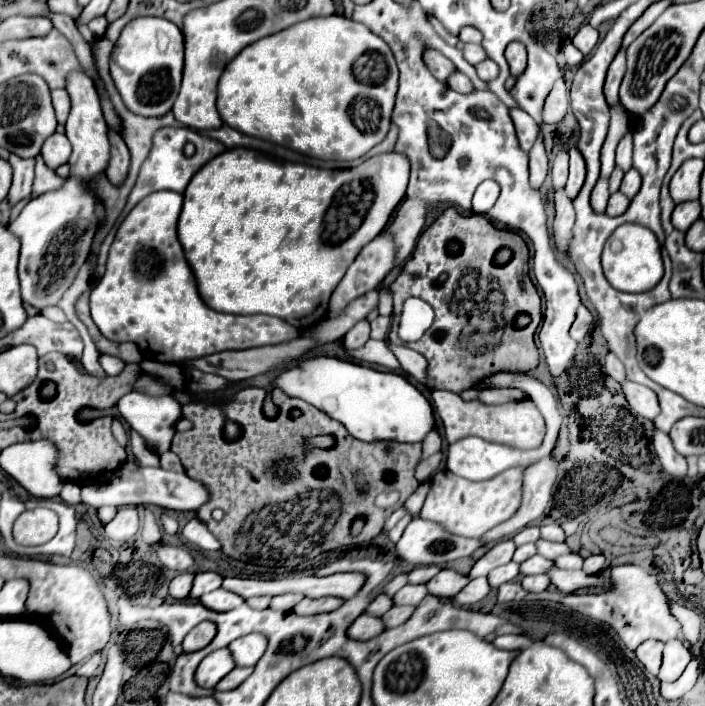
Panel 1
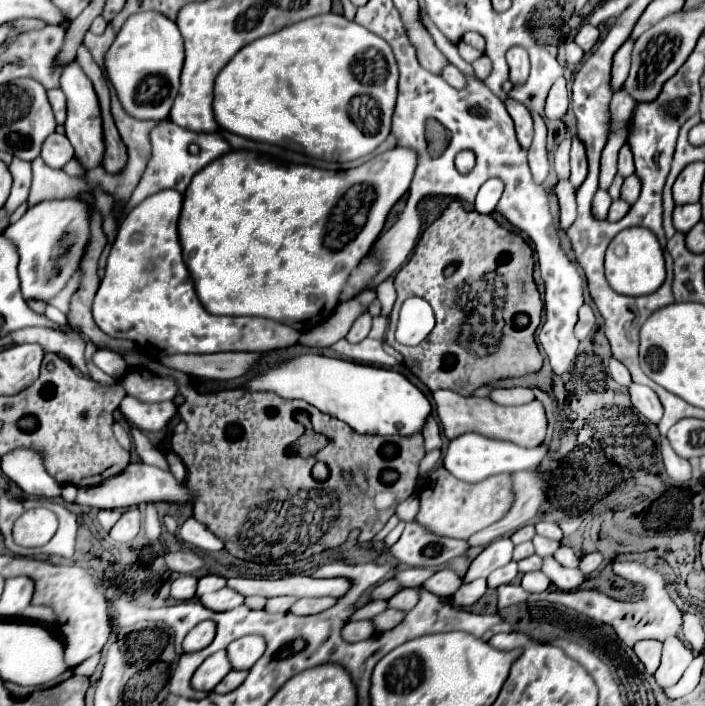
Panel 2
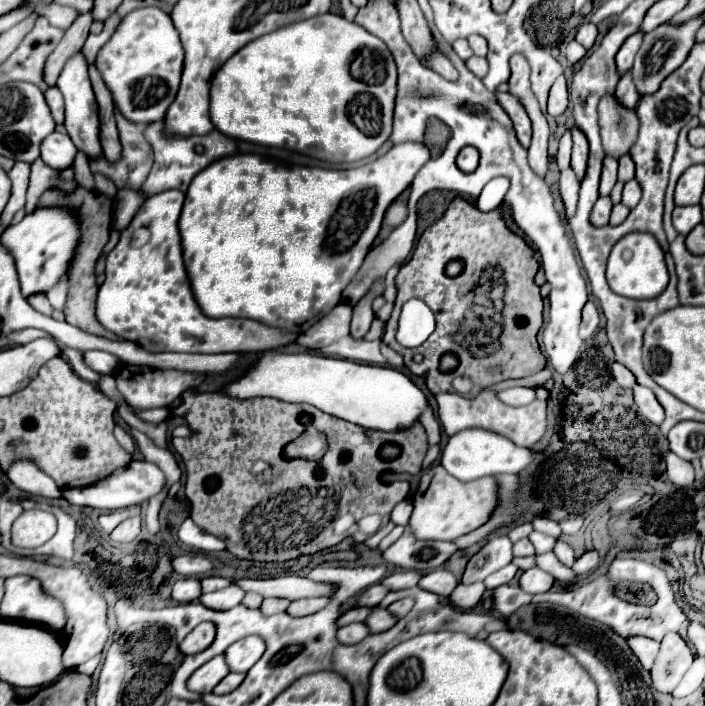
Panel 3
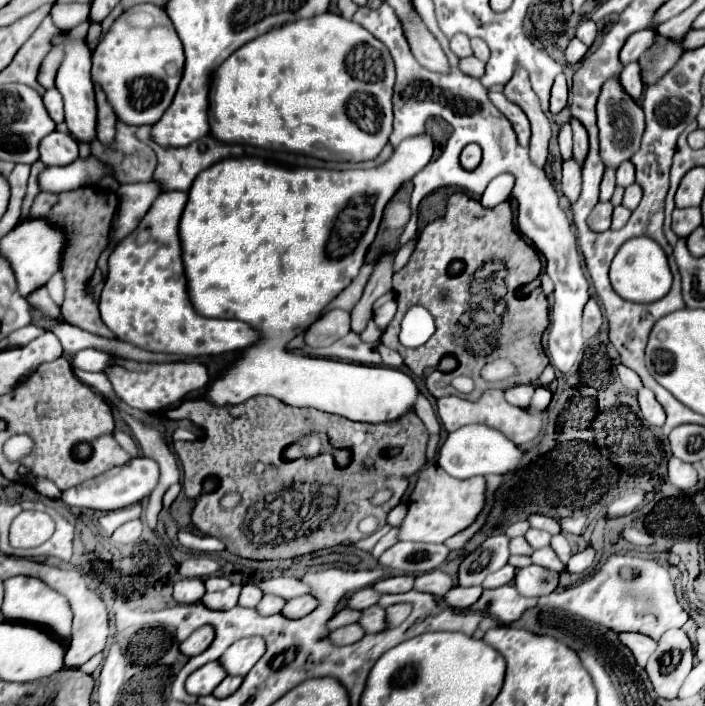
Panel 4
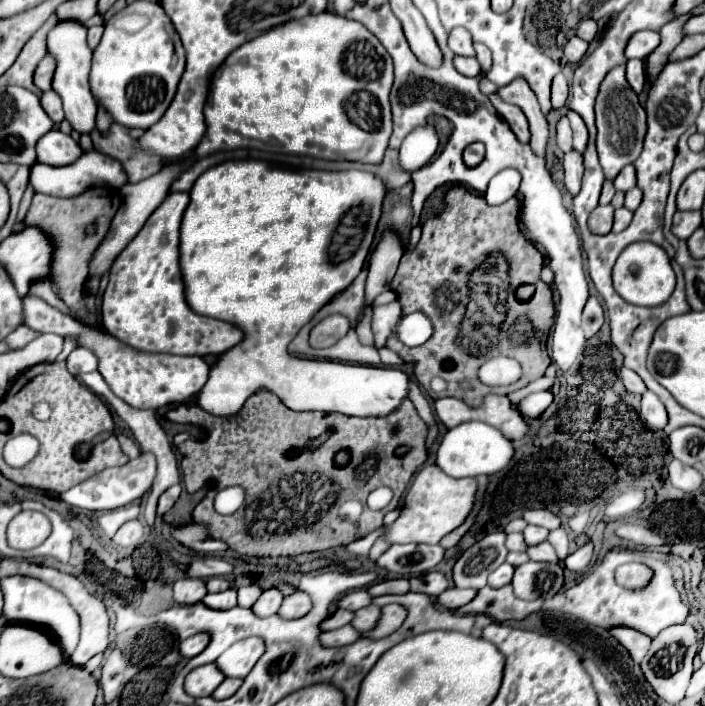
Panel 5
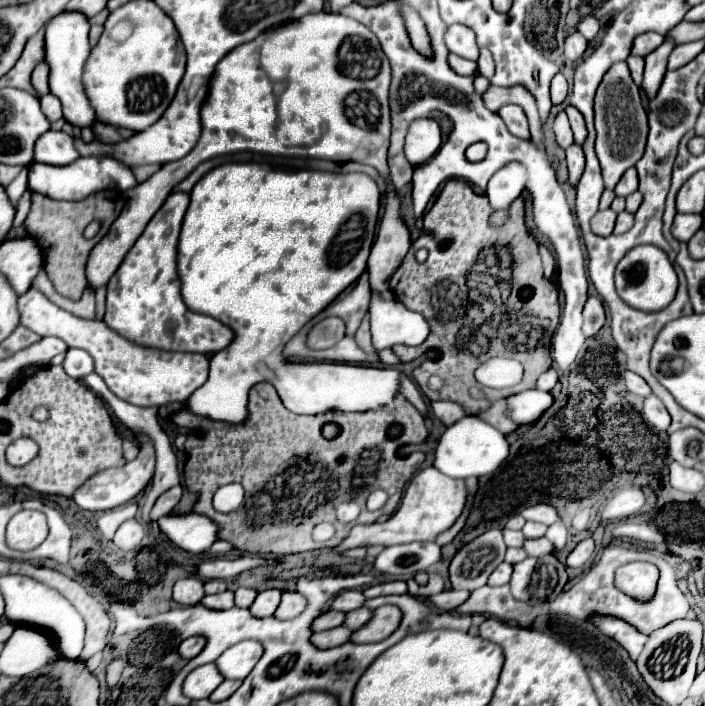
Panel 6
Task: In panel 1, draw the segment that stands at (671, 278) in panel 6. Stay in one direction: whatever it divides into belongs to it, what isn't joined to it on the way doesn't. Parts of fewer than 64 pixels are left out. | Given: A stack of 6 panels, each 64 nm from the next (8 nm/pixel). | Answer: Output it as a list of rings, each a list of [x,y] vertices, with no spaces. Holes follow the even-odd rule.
[[[622,224],[616,232],[608,238],[604,252],[602,252],[602,268],[606,280],[620,292],[640,294],[652,290],[664,276],[660,244],[652,230],[638,226],[638,224]]]

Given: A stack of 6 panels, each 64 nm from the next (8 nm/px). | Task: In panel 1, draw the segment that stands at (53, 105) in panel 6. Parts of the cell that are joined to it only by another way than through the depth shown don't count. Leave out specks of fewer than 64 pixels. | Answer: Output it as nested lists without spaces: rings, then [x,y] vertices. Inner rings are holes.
[[[52,90],[52,104],[56,110],[58,124],[64,124],[68,118],[68,112],[70,112],[70,98],[68,98],[66,90]]]

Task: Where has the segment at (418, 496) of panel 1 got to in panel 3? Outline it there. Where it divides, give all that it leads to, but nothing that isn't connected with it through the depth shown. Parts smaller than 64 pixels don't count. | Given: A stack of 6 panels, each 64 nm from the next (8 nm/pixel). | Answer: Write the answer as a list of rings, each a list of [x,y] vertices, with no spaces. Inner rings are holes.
[[[402,500],[390,514],[390,520],[394,524],[400,524],[400,526],[406,526],[408,524],[408,516],[412,514],[412,502],[410,500]]]

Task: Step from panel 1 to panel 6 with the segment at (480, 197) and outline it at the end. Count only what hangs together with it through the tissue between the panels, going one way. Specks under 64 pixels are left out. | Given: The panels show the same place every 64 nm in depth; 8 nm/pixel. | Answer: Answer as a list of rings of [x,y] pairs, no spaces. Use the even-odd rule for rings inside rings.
[[[510,162],[504,168],[500,168],[488,182],[486,196],[490,198],[492,226],[502,226],[508,220],[510,204],[522,194],[528,180],[528,170],[520,162]]]

